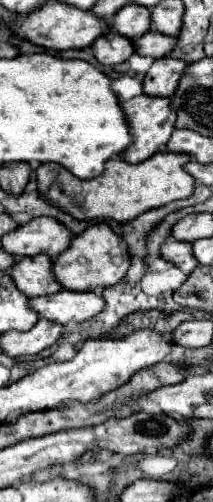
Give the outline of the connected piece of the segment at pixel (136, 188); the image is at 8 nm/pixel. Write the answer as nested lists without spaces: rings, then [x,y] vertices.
[[[170,151],[156,153],[138,165],[130,165],[116,157],[106,163],[104,175],[98,175],[90,181],[74,177],[70,171],[64,171],[64,167],[56,163],[42,163],[34,173],[40,197],[50,205],[54,207],[58,205],[58,209],[68,211],[74,219],[78,221],[114,219],[118,223],[126,223],[148,209],[162,207],[170,201],[186,199],[188,195],[192,195],[194,179],[184,171],[184,163],[188,161],[190,157],[186,153],[170,153]]]

